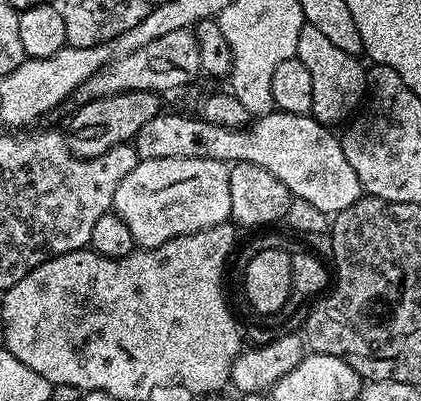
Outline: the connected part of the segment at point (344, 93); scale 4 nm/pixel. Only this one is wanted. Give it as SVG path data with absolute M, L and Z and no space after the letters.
M304 24L300 30L295 57L300 62L304 62L308 75L312 77L310 112L314 119L324 125L334 126L337 120L345 121L363 103L367 73L363 61L352 54L344 54L344 50L339 50L321 30L316 30L316 26Z

